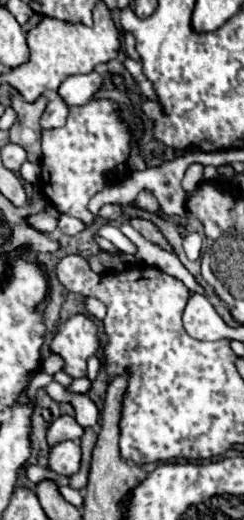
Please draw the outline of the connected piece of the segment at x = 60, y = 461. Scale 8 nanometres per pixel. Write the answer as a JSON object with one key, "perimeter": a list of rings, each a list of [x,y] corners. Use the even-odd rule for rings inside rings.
{"perimeter":[[[61,441],[49,453],[49,469],[63,477],[71,477],[79,471],[81,447],[75,441]]]}

